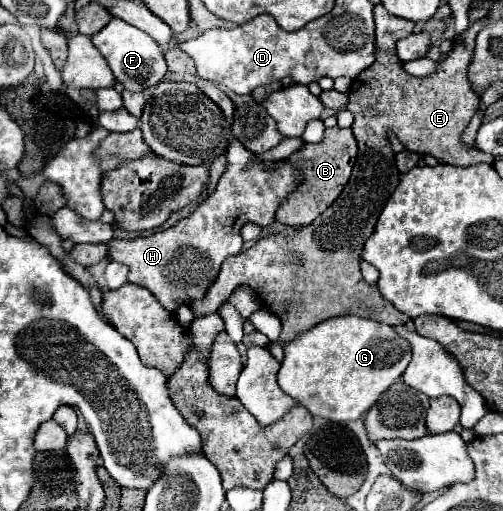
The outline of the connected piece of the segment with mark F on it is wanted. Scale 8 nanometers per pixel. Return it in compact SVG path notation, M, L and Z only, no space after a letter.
M112 18L108 22L108 26L104 26L100 32L92 34L90 40L100 50L100 54L106 58L106 62L108 62L114 78L126 90L138 92L138 90L156 86L164 78L164 74L168 70L166 68L166 60L164 60L164 56L160 52L160 46L154 44L154 40L146 32L142 32L142 30L126 24L120 18Z

